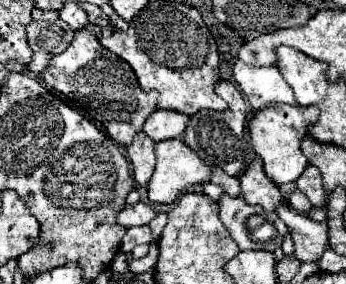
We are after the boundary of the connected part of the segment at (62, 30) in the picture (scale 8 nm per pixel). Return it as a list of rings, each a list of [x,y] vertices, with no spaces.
[[[58,19],[54,23],[30,21],[26,35],[28,35],[28,45],[32,49],[32,59],[30,59],[28,71],[32,71],[36,75],[42,69],[46,69],[50,59],[54,55],[62,53],[66,49],[66,45],[74,39],[74,31],[62,19]]]

